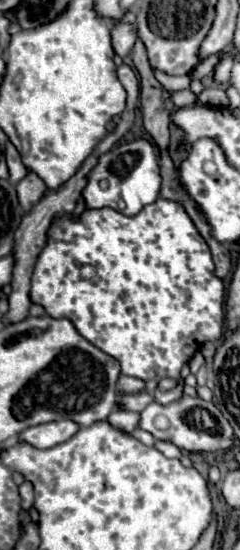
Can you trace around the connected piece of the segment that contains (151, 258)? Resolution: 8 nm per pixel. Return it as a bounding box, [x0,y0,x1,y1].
[31,198,223,380]

